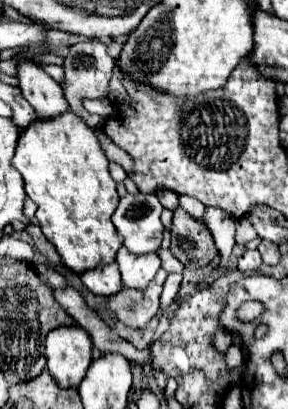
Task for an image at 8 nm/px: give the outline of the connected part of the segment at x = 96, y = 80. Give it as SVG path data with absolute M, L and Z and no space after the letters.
M86 41L86 43L76 43L70 47L68 55L64 57L64 71L66 71L66 81L62 85L66 99L70 103L72 109L89 127L95 129L99 127L103 120L97 115L90 114L82 107L82 99L84 97L96 97L96 99L104 99L108 95L108 81L114 73L116 61L108 55L106 45L102 41Z

